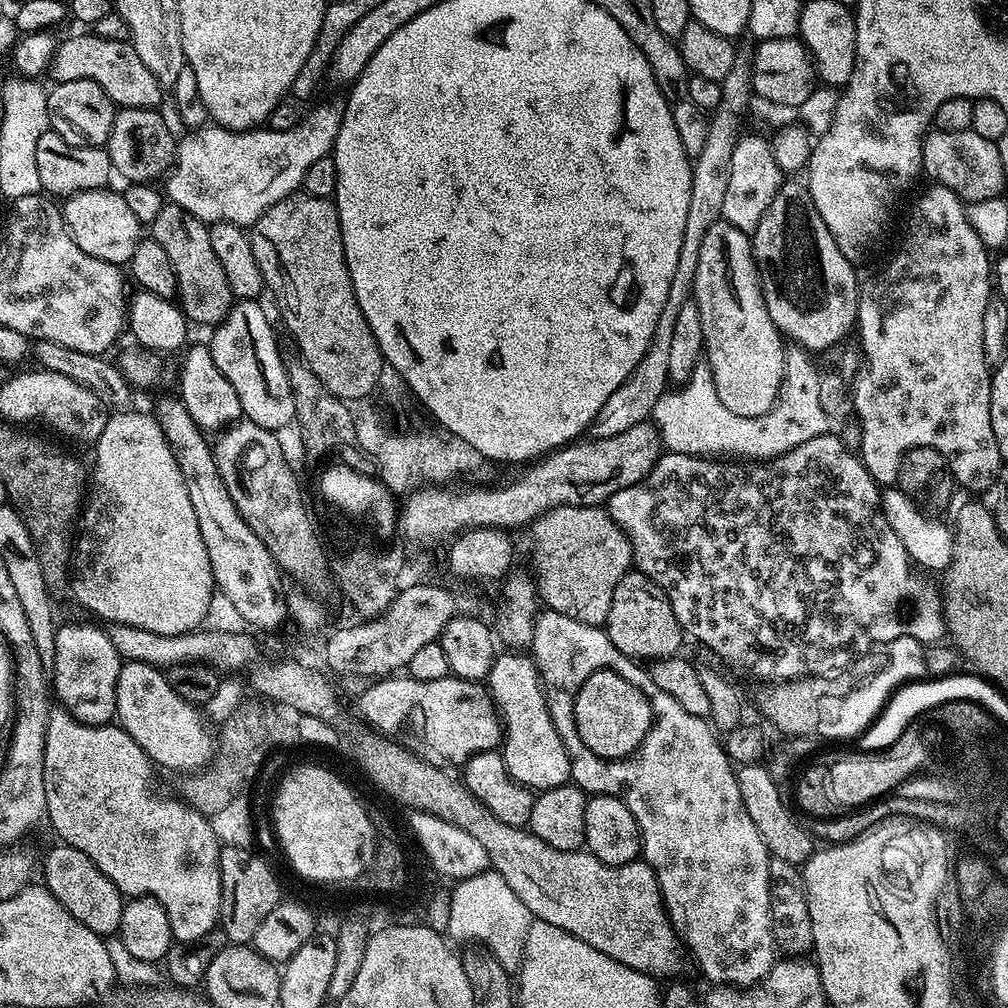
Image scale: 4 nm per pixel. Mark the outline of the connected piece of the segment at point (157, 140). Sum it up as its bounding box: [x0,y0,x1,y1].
[106,108,177,182]

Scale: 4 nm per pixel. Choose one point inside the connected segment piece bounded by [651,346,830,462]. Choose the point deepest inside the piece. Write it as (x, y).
(690, 419)

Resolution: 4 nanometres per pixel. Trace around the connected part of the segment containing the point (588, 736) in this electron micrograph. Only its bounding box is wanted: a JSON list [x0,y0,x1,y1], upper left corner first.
[575,668,652,760]

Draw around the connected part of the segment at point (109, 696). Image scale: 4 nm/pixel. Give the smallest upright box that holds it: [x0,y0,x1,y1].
[50,624,121,724]

